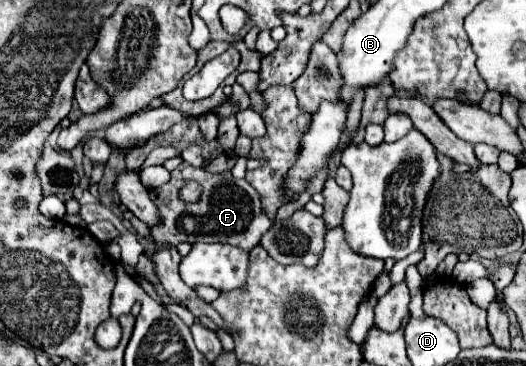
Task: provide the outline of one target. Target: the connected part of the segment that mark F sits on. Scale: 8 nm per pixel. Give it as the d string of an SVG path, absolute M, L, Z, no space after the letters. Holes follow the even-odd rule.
M181 163L175 171L171 171L169 183L151 189L149 193L163 217L161 227L151 229L151 237L155 243L169 243L171 247L177 247L179 243L197 243L197 241L229 243L245 251L251 251L255 245L259 245L261 235L271 227L269 217L261 209L257 191L245 179L235 179L229 171L221 175L209 175L209 171L201 167ZM187 181L203 183L203 197L199 203L183 203L179 199L179 189Z

